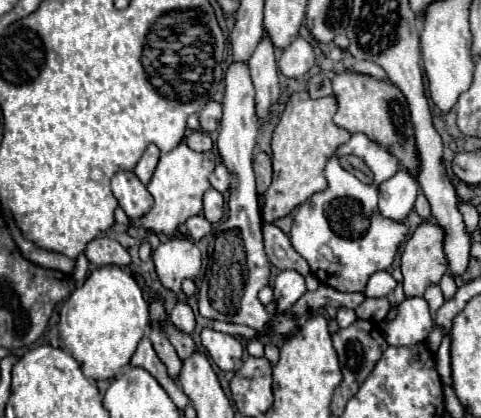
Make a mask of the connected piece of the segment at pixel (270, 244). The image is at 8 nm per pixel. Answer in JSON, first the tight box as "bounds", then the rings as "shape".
{"bounds":[264,224,310,276],"shape":[[[264,224],[264,248],[268,260],[278,270],[298,270],[302,276],[310,274],[308,262],[292,248],[288,236],[274,224]]]}

